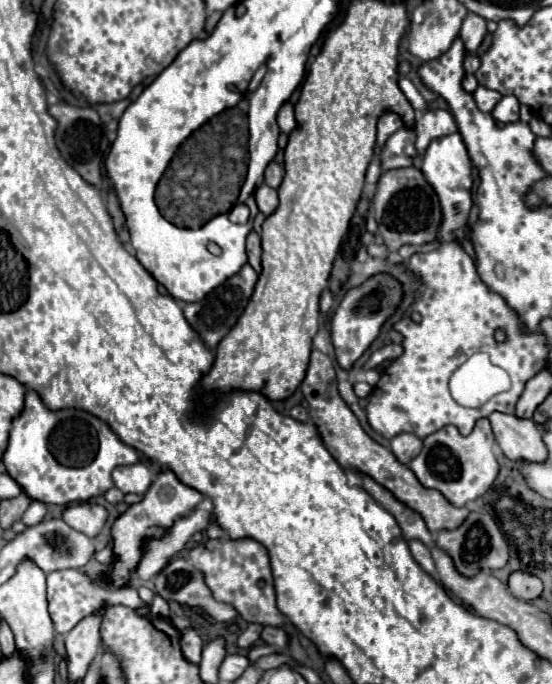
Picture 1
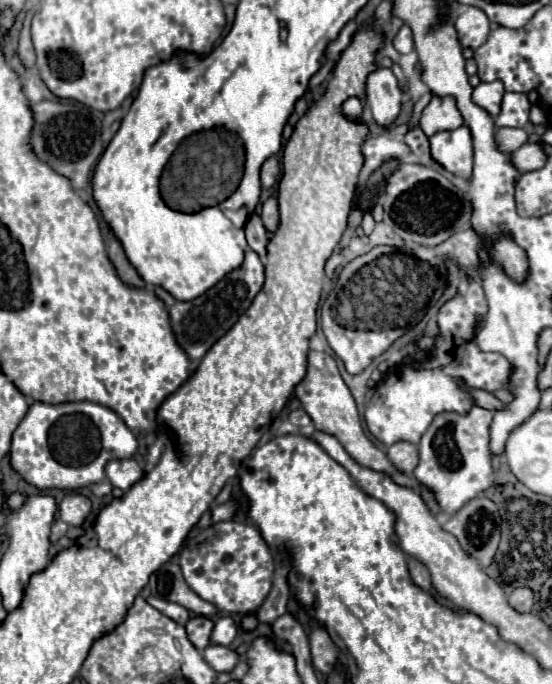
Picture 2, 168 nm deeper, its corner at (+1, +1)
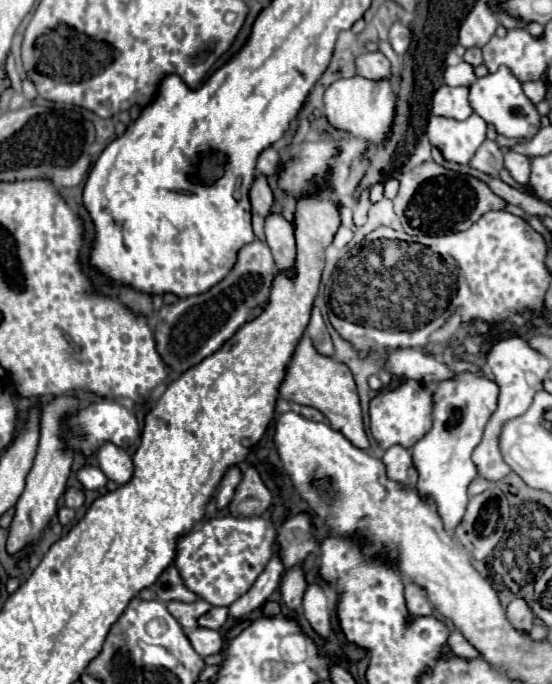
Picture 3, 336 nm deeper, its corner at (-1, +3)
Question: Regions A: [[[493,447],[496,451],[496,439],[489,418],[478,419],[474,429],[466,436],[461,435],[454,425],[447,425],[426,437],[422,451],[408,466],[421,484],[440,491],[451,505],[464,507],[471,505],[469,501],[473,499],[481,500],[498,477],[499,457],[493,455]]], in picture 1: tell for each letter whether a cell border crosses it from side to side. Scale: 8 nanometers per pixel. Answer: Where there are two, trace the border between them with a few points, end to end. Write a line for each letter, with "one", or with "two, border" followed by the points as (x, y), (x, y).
A: one

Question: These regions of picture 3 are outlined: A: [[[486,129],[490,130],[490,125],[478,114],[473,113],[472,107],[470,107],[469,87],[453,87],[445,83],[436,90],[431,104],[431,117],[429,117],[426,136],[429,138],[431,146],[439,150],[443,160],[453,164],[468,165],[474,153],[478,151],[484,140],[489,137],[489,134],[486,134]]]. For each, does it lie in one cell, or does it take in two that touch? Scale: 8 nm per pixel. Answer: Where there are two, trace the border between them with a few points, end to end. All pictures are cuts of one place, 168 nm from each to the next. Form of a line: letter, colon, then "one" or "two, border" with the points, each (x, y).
A: two, border (473, 113), (461, 120), (444, 115), (431, 115)

